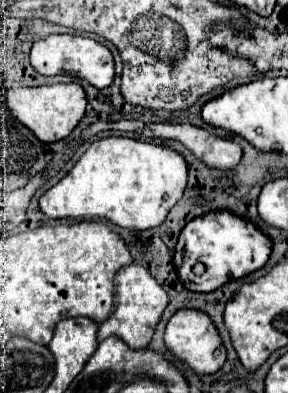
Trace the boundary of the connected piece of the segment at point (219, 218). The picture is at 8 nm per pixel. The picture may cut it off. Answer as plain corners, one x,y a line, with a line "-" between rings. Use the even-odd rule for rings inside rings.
207,213
203,217
197,217
189,221
177,241
177,251
173,255
175,269
189,291
197,293
209,293
219,287
223,287
231,279
241,279
257,269
261,269
271,253
271,241
255,229
249,221
243,221
241,217
235,217
231,213
-
203,263
205,273
195,275
193,265

